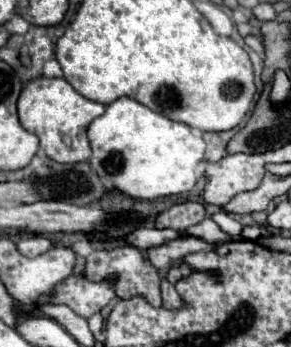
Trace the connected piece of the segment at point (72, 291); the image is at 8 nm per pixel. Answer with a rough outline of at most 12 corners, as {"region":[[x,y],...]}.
{"region":[[85,258],[37,302],[91,318],[115,296],[113,280],[89,282]]}

